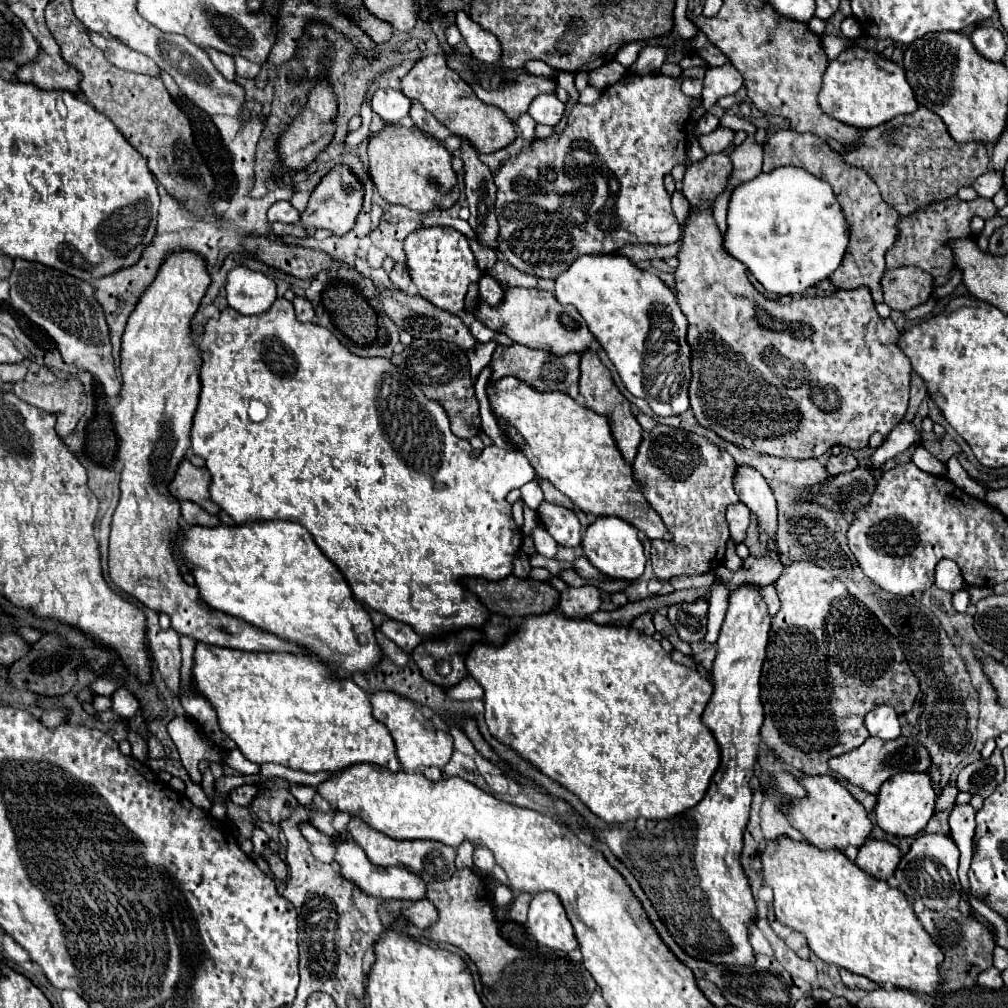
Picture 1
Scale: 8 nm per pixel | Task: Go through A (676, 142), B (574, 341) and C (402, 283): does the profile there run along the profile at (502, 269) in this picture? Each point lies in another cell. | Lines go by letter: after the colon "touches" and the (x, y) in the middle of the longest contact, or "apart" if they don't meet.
A: touches (518, 268)
B: touches (520, 286)
C: apart

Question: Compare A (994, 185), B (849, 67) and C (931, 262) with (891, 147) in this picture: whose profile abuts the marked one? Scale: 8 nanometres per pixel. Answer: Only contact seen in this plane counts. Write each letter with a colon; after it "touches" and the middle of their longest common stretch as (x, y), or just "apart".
A: touches (978, 177)
B: touches (891, 119)
C: touches (929, 203)

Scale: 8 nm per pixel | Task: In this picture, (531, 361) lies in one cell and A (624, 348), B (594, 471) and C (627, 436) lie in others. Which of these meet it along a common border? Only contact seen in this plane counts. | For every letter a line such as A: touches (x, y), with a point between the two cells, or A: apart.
A: apart
B: touches (536, 388)
C: touches (580, 376)

